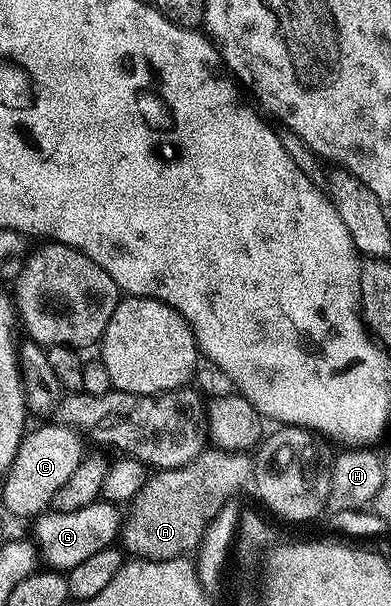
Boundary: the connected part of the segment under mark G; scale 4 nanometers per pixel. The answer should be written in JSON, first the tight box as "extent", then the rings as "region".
{"extent":[34,499,121,571],"region":[[[96,499],[89,507],[81,507],[81,511],[65,511],[57,513],[44,511],[34,518],[34,544],[40,558],[48,561],[50,568],[55,571],[66,571],[77,567],[89,555],[97,555],[97,551],[110,549],[116,544],[121,533],[120,506],[110,501]]]}

